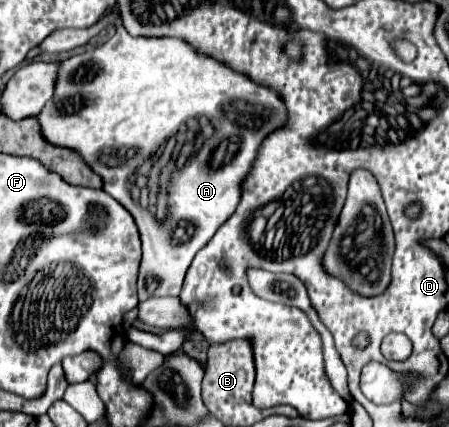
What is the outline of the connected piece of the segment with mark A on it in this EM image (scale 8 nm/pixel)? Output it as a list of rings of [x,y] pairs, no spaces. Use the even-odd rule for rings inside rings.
[[[119,27],[117,33],[101,47],[75,55],[59,65],[55,93],[37,115],[37,123],[47,143],[77,151],[83,157],[83,161],[89,165],[89,169],[101,175],[103,189],[111,197],[115,197],[125,209],[129,209],[131,215],[137,219],[141,245],[143,245],[143,257],[141,257],[139,279],[137,279],[139,297],[141,299],[177,297],[181,293],[185,273],[195,253],[207,245],[207,241],[215,235],[215,231],[235,211],[241,197],[241,181],[251,171],[253,159],[257,157],[257,147],[261,145],[265,135],[269,135],[281,123],[285,123],[285,103],[283,99],[279,99],[275,91],[257,87],[245,75],[237,75],[233,69],[215,63],[215,59],[197,55],[197,51],[193,51],[193,47],[189,47],[181,39],[131,37],[123,27]],[[201,115],[205,115],[213,123],[215,133],[203,143],[203,147],[191,159],[187,159],[181,171],[173,171],[171,181],[169,181],[167,217],[163,221],[151,221],[151,211],[145,211],[143,207],[133,205],[133,199],[127,187],[129,175],[133,175],[137,167],[149,161],[151,155],[155,155],[157,149],[171,135],[179,131],[181,121],[187,121],[191,117],[201,117]],[[179,221],[191,223],[195,231],[189,237],[189,241],[181,245],[173,245],[171,237]],[[149,279],[155,279],[159,285],[147,285]]]

